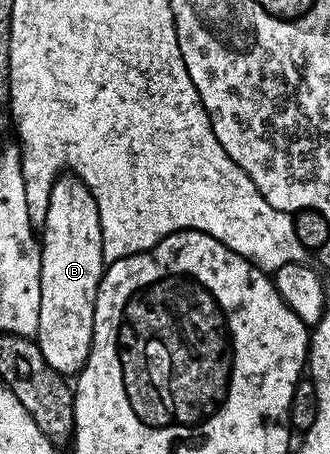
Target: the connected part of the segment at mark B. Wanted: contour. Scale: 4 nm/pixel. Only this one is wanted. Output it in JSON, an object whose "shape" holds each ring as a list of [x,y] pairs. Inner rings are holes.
{"shape":[[[63,174],[52,186],[48,198],[48,210],[42,217],[40,229],[42,257],[40,258],[40,326],[36,342],[40,346],[40,354],[44,354],[44,362],[52,366],[67,378],[77,377],[78,371],[86,364],[92,346],[94,333],[94,311],[96,310],[96,294],[102,281],[104,261],[102,258],[102,231],[100,230],[100,214],[96,206],[96,198],[84,186],[79,176]]]}

